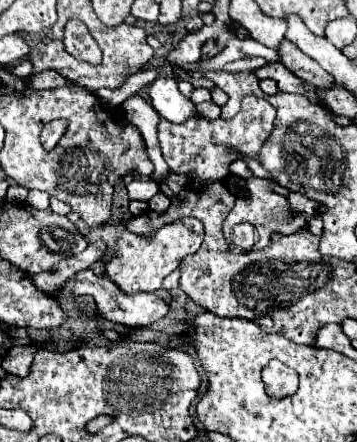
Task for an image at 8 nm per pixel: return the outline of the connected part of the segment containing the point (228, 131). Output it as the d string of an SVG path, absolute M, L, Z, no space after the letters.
M248 95L242 99L242 109L232 119L214 119L208 121L200 115L194 119L186 119L184 123L170 123L166 119L158 125L158 139L162 147L164 161L168 163L170 171L176 175L186 175L190 179L188 187L196 193L202 191L208 183L224 179L230 171L230 163L238 157L254 159L260 163L260 147L266 143L268 135L272 133L276 119L276 109L264 99L256 95Z

